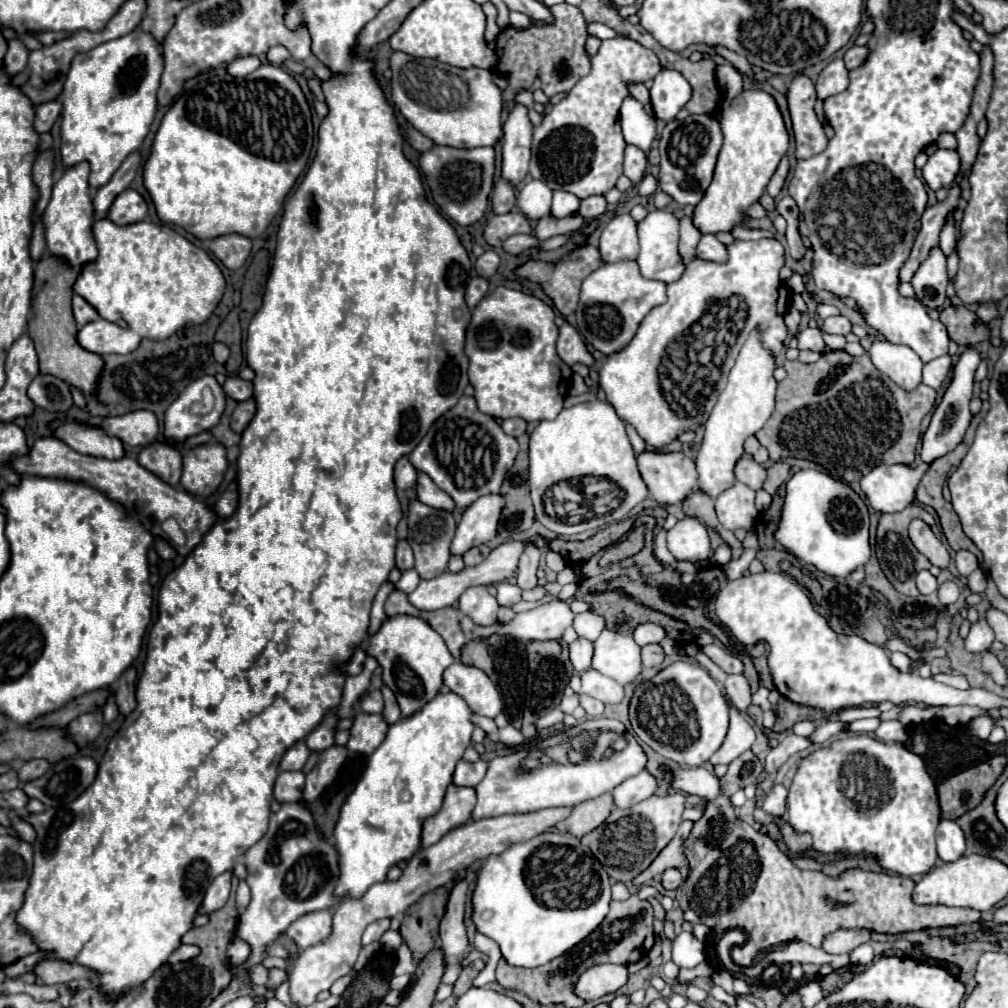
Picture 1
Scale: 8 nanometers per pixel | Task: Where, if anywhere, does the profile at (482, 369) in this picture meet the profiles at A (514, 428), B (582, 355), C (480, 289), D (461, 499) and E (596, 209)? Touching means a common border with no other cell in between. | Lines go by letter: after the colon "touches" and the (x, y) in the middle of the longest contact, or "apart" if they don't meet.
A: touches (519, 417)
B: touches (557, 352)
C: touches (481, 299)
D: touches (482, 411)
E: apart

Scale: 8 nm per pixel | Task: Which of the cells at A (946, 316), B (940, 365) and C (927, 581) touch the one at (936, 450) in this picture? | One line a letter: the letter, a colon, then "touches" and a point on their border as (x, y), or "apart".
A: touches (969, 346)
B: touches (951, 368)
C: apart

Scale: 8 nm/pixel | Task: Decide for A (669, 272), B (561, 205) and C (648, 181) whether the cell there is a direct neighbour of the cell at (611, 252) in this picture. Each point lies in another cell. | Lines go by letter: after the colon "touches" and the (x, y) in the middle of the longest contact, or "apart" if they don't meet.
A: touches (638, 242)
B: apart
C: apart

